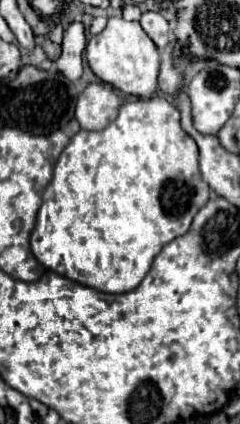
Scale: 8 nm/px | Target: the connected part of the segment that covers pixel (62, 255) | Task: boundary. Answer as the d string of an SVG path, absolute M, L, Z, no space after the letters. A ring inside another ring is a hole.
M152 96L148 100L126 102L120 108L118 118L114 122L110 122L104 130L98 130L98 132L80 130L80 132L76 132L70 138L70 142L64 148L64 152L60 154L60 158L56 162L56 168L54 168L54 178L46 186L46 190L42 194L42 200L44 200L44 204L42 204L42 208L38 212L36 228L34 228L32 238L30 238L30 246L32 246L32 252L34 252L36 260L42 266L54 270L56 274L64 274L64 276L68 276L70 280L74 280L78 284L84 284L84 286L90 286L90 288L96 288L96 290L108 292L108 294L122 294L122 292L134 290L144 280L144 276L148 274L154 258L160 254L160 250L168 242L172 242L174 238L178 238L184 232L188 232L188 228L190 228L192 218L196 216L196 212L210 200L210 188L200 178L196 142L180 128L180 112L176 112L176 106L170 104L164 96Z

